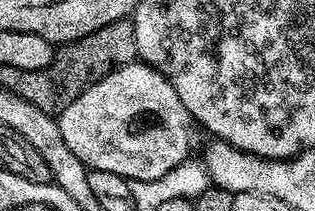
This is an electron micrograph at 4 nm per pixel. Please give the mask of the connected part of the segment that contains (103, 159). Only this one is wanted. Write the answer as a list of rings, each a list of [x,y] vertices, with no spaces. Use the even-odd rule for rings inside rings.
[[[132,62],[129,64],[122,64],[120,68],[115,68],[105,78],[101,78],[96,84],[90,84],[82,94],[74,100],[70,106],[58,113],[57,121],[60,126],[61,134],[67,144],[69,150],[73,152],[81,160],[88,169],[97,172],[108,172],[109,174],[117,174],[123,179],[129,181],[151,180],[159,179],[162,175],[173,170],[177,165],[182,164],[188,159],[187,151],[191,148],[191,128],[193,129],[193,121],[191,116],[185,110],[185,106],[181,102],[181,98],[177,98],[177,90],[173,90],[173,86],[168,80],[161,75],[155,68],[149,64],[142,62]]]

